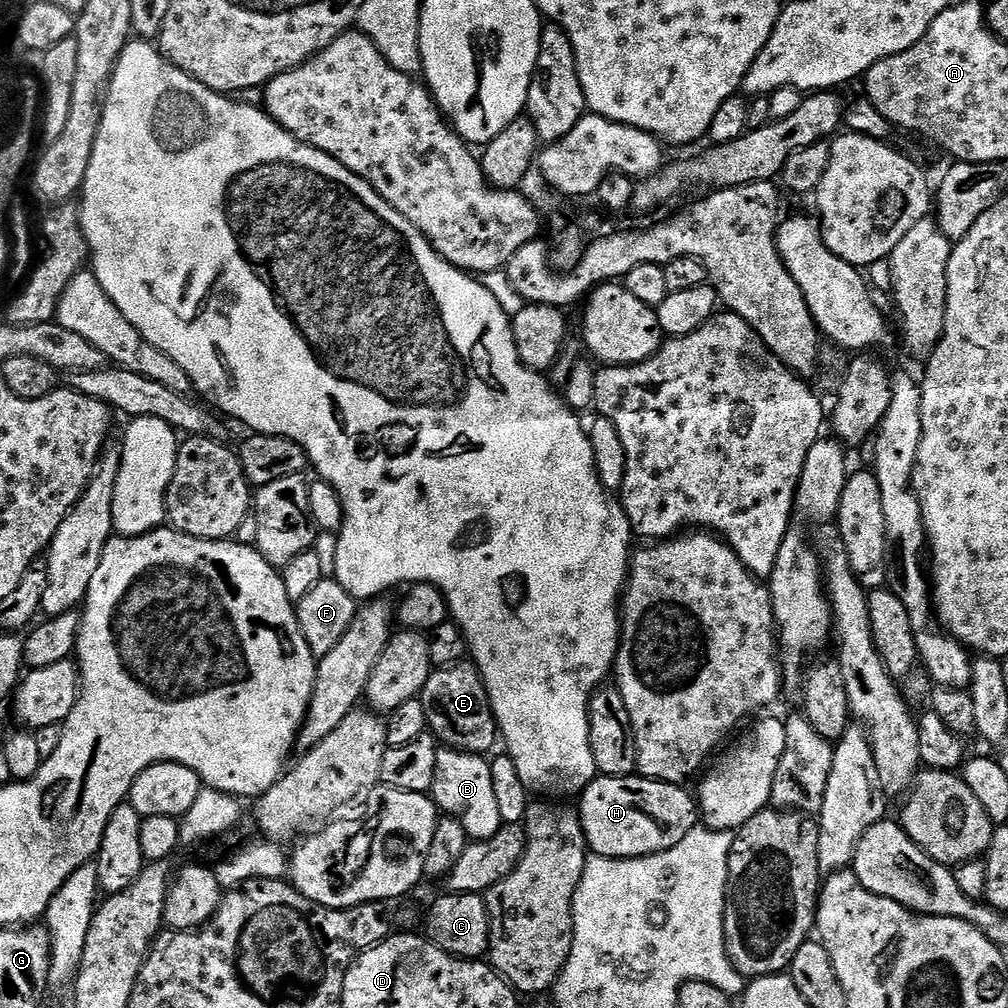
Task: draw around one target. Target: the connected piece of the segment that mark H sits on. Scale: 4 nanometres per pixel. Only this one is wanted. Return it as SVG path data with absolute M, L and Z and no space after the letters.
M633 774L630 776L600 776L585 787L578 800L580 824L584 827L584 838L588 847L597 856L606 856L609 861L635 860L653 856L656 852L665 852L698 824L698 800L688 793L687 787L679 784L667 784L661 780L649 780L647 776Z

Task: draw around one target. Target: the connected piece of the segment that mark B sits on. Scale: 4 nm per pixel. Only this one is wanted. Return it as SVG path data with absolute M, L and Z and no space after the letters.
M447 746L441 747L430 795L441 813L455 817L462 822L462 826L466 826L469 841L494 838L494 834L498 834L502 827L498 801L494 795L492 766L484 756L476 756L472 752L457 752L455 748Z

